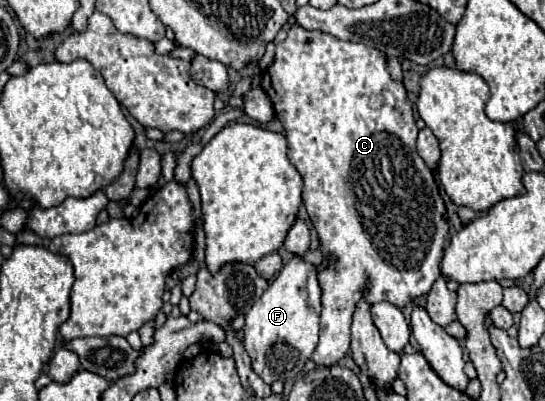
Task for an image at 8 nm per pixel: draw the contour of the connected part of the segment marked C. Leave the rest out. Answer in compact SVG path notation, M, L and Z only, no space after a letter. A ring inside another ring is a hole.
M292 25L292 29L288 31L288 37L276 45L276 57L274 57L274 67L270 65L264 73L262 73L262 89L268 93L268 97L274 103L274 111L276 117L280 119L284 131L286 131L286 139L288 139L288 159L290 163L298 169L298 173L302 175L302 199L306 205L306 211L310 215L312 225L318 231L318 237L322 241L322 253L334 253L338 257L338 273L336 269L320 269L318 273L318 281L322 287L322 319L320 319L320 343L312 355L312 361L316 365L322 367L330 367L336 361L340 361L348 349L350 349L350 323L352 323L352 313L356 309L356 303L362 299L362 291L364 291L364 283L366 279L372 281L370 293L368 293L368 303L378 303L378 301L390 301L398 307L404 307L408 303L420 303L420 297L428 295L432 283L440 277L440 257L442 257L442 247L444 247L444 239L448 235L448 221L446 221L446 209L444 209L444 201L440 197L438 185L434 181L432 169L428 169L428 165L422 161L422 157L416 153L416 135L418 135L418 127L412 115L412 103L406 97L406 89L400 81L394 81L386 69L386 55L380 53L374 47L362 45L362 43L350 43L350 41L340 41L332 35L326 35L322 31L306 31L300 25Z

